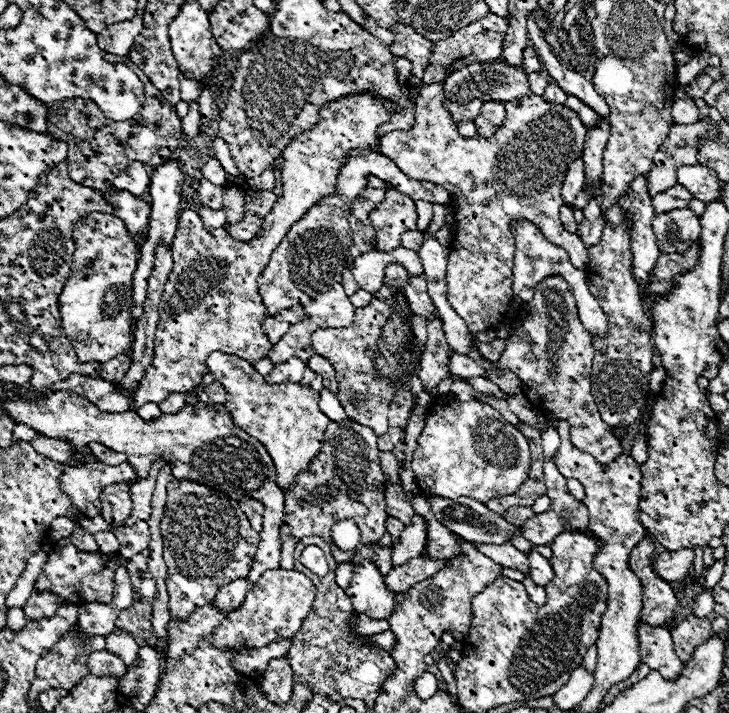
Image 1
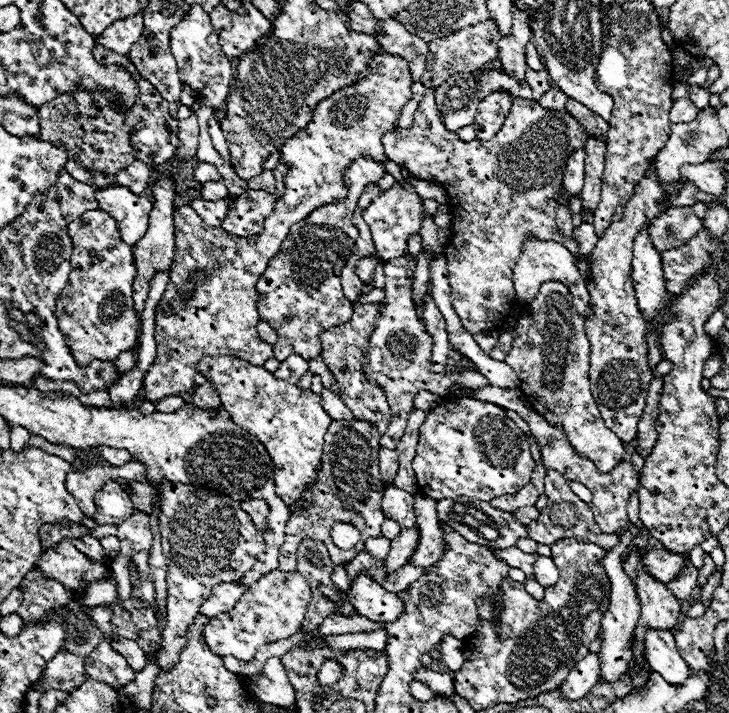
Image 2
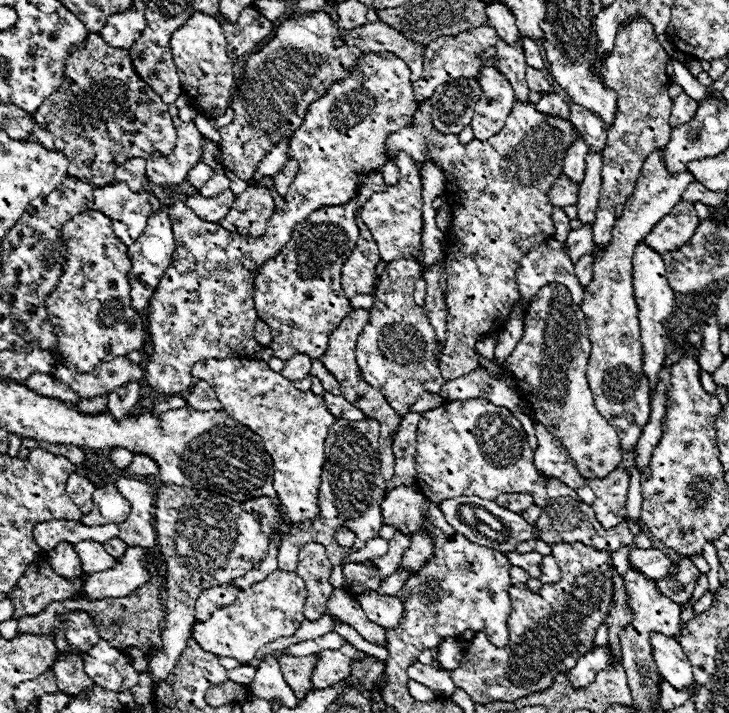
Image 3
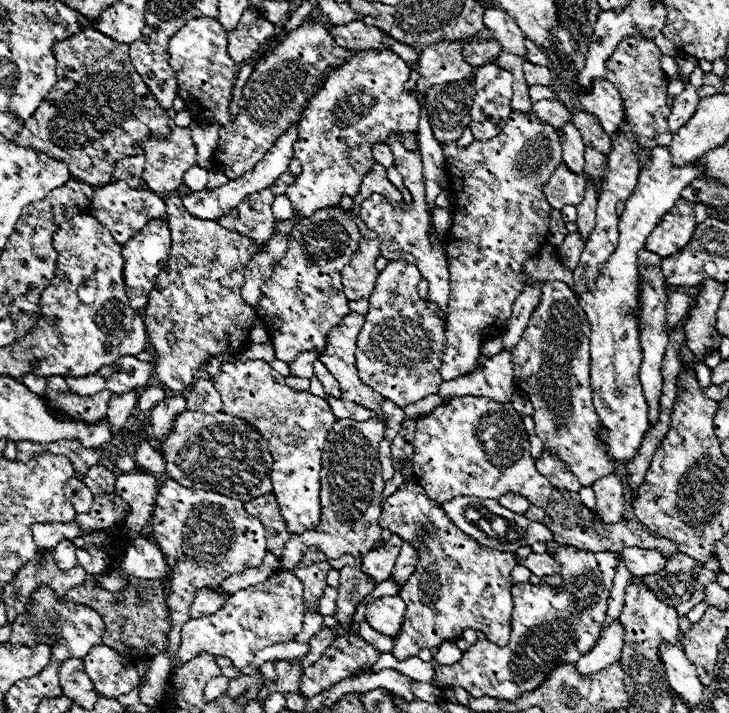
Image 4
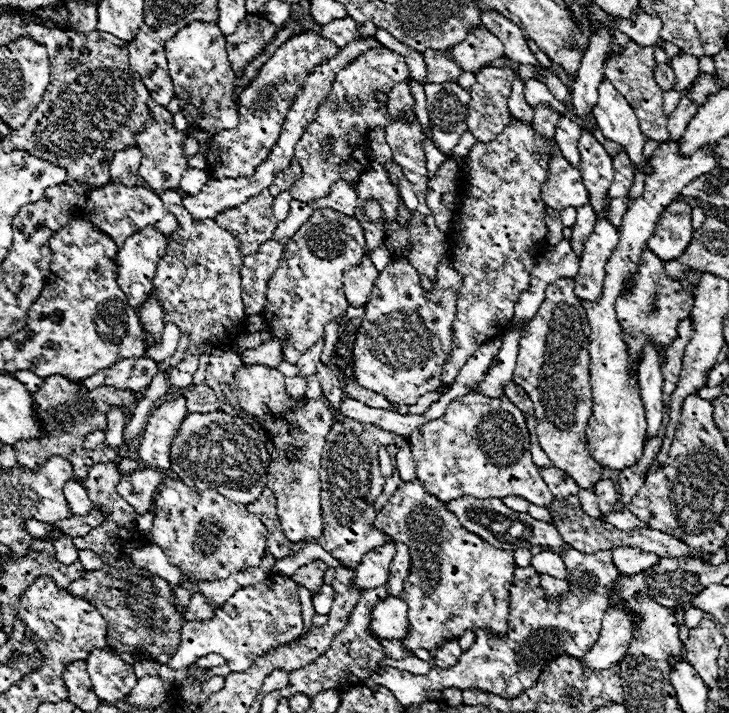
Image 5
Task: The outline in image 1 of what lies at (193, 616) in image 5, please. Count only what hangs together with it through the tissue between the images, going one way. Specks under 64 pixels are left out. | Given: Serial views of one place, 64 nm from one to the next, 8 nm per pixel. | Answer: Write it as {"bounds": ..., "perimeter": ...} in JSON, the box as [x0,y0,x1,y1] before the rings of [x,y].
{"bounds":[212,578,254,610],"perimeter":[[[236,578],[228,586],[222,586],[218,590],[218,594],[216,594],[216,598],[214,598],[212,604],[218,610],[234,610],[234,608],[238,608],[244,602],[244,598],[246,598],[246,594],[248,594],[248,590],[252,586],[254,584],[248,582],[246,578]]]}

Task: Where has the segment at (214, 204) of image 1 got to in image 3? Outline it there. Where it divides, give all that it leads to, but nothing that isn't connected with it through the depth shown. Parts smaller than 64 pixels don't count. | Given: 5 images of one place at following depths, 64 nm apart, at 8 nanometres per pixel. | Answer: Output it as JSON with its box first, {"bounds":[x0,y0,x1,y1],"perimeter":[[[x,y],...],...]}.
{"bounds":[200,172,230,198],"perimeter":[[[216,172],[214,178],[210,178],[208,184],[204,184],[204,188],[200,190],[200,194],[206,196],[206,198],[212,198],[212,196],[224,192],[228,186],[230,186],[230,180],[224,176],[224,172]]]}

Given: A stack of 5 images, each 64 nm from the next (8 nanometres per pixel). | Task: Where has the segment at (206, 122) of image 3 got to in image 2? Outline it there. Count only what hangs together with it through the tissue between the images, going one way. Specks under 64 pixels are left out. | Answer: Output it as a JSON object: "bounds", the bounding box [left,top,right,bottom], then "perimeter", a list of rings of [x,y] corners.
{"bounds":[208,118,230,164],"perimeter":[[[212,118],[210,122],[208,122],[208,126],[210,126],[210,136],[212,136],[212,146],[216,148],[216,152],[230,164],[230,152],[228,152],[228,142],[224,140],[224,134],[222,134],[222,130],[220,130],[220,126],[218,126],[218,122]]]}

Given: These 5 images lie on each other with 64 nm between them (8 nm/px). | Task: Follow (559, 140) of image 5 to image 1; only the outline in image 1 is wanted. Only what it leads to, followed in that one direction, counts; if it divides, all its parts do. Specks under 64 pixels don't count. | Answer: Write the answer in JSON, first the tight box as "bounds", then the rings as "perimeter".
{"bounds":[562,158,584,206],"perimeter":[[[576,158],[576,162],[572,162],[568,166],[568,174],[566,174],[566,180],[564,180],[564,186],[562,186],[562,200],[566,206],[572,206],[576,194],[584,188],[584,162],[582,158]]]}

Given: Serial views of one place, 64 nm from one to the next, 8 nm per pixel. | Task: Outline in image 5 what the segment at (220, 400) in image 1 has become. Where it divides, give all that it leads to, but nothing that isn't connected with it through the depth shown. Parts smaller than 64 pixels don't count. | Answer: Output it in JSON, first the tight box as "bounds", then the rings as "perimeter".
{"bounds":[182,384,220,414],"perimeter":[[[198,384],[198,386],[190,386],[182,390],[182,396],[186,398],[186,406],[188,412],[200,412],[200,414],[208,414],[208,412],[216,412],[220,410],[220,400],[216,396],[216,392],[206,384]]]}

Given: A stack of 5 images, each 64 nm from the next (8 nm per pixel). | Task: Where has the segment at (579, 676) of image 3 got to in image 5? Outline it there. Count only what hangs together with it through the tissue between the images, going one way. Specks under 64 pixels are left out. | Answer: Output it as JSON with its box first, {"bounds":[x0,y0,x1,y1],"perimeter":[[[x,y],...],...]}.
{"bounds":[582,608,634,670],"perimeter":[[[608,608],[602,620],[602,630],[588,654],[582,658],[582,666],[588,670],[602,670],[618,664],[628,650],[634,622],[620,608]]]}

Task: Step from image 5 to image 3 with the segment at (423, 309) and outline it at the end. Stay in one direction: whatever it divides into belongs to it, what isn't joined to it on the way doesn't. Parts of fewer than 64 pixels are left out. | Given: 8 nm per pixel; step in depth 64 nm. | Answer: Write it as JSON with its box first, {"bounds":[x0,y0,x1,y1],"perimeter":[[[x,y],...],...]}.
{"bounds":[356,258,446,418],"perimeter":[[[398,258],[386,264],[382,284],[376,288],[376,302],[372,306],[370,322],[364,328],[356,348],[364,382],[384,394],[388,404],[402,418],[410,412],[410,406],[422,392],[438,394],[446,382],[436,362],[436,332],[428,324],[424,308],[416,306],[412,298],[418,276],[420,270],[416,258]]]}

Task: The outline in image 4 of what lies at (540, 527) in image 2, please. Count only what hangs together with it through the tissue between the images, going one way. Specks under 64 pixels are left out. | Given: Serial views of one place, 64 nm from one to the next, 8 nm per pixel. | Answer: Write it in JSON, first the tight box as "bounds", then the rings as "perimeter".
{"bounds":[542,488,678,554],"perimeter":[[[552,488],[552,502],[548,502],[548,506],[544,508],[546,516],[542,520],[544,526],[548,526],[548,530],[554,530],[554,542],[556,544],[566,544],[566,546],[576,546],[580,550],[590,550],[590,552],[620,552],[622,548],[628,546],[640,546],[646,550],[658,550],[662,554],[678,554],[678,546],[670,540],[664,540],[660,536],[652,536],[636,518],[632,520],[622,520],[618,524],[604,524],[598,520],[598,516],[588,510],[582,502],[578,492],[564,492],[564,490],[556,490]]]}

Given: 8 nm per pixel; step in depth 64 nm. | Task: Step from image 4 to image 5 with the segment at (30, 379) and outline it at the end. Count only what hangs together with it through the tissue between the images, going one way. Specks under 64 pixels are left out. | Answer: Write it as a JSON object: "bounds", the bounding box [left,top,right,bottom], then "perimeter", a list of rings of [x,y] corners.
{"bounds":[14,370,44,392],"perimeter":[[[18,370],[18,372],[14,374],[14,378],[20,380],[20,382],[30,390],[30,392],[40,390],[40,386],[44,384],[44,378],[40,378],[40,376],[36,376],[36,374],[28,372],[28,370]]]}

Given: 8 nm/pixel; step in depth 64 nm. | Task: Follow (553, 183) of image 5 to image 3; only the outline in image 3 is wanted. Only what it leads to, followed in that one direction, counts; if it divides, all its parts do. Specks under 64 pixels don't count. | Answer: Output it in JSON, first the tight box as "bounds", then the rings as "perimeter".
{"bounds":[548,176,578,206],"perimeter":[[[562,176],[554,184],[554,188],[550,190],[548,198],[550,198],[550,202],[554,206],[570,206],[570,204],[576,204],[578,202],[578,186],[572,184],[566,176]]]}

